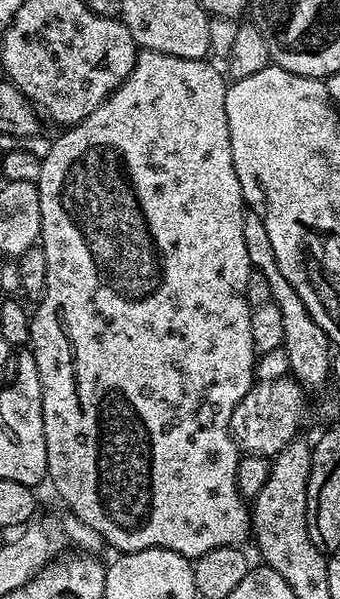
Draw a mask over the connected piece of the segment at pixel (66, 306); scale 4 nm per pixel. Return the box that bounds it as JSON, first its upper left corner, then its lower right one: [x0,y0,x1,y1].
[30,49,258,559]

